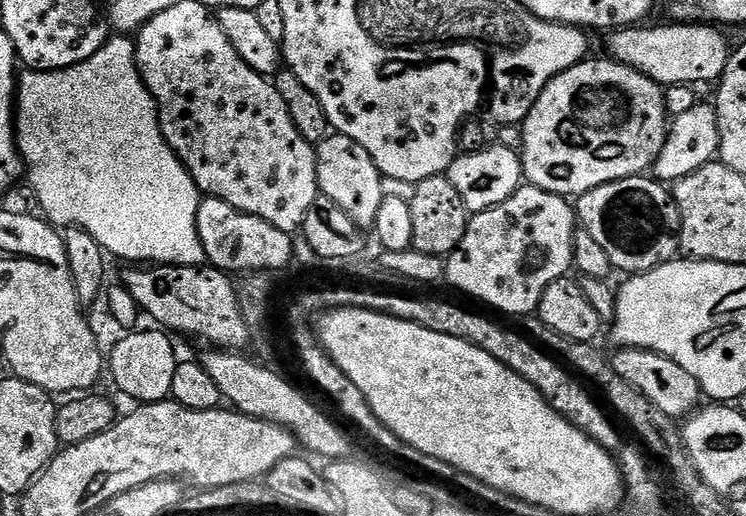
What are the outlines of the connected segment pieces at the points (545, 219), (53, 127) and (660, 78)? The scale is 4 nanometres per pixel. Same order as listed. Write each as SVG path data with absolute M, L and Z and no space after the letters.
M521 186L506 202L469 219L466 238L447 257L447 283L508 316L535 313L546 286L573 271L577 227L576 209L565 197Z
M116 34L86 62L75 64L69 68L60 68L57 72L33 72L24 70L19 73L16 90L16 147L22 157L23 167L26 169L26 180L32 183L32 192L40 203L39 211L43 219L57 229L81 228L86 230L104 248L105 253L121 256L128 262L142 262L138 260L153 260L153 265L191 265L200 266L205 263L202 242L198 238L198 210L202 193L197 188L183 160L176 157L176 153L164 140L160 129L160 113L156 110L156 100L150 90L144 85L140 71L136 65L136 46L127 35Z
M633 26L631 28L619 29L608 42L607 55L613 60L623 62L631 68L638 68L650 79L662 86L673 84L691 84L701 86L708 84L721 75L723 69L728 66L730 47L728 40L720 36L721 29L716 26L672 26L676 28L644 28L648 26Z

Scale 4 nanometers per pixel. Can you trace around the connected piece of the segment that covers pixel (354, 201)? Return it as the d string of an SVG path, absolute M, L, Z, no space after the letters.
M329 134L315 145L315 149L319 195L330 198L334 206L342 206L342 210L354 218L359 228L371 229L378 218L378 206L382 206L385 198L382 177L374 158L370 158L370 154L358 146L358 142L339 134Z

